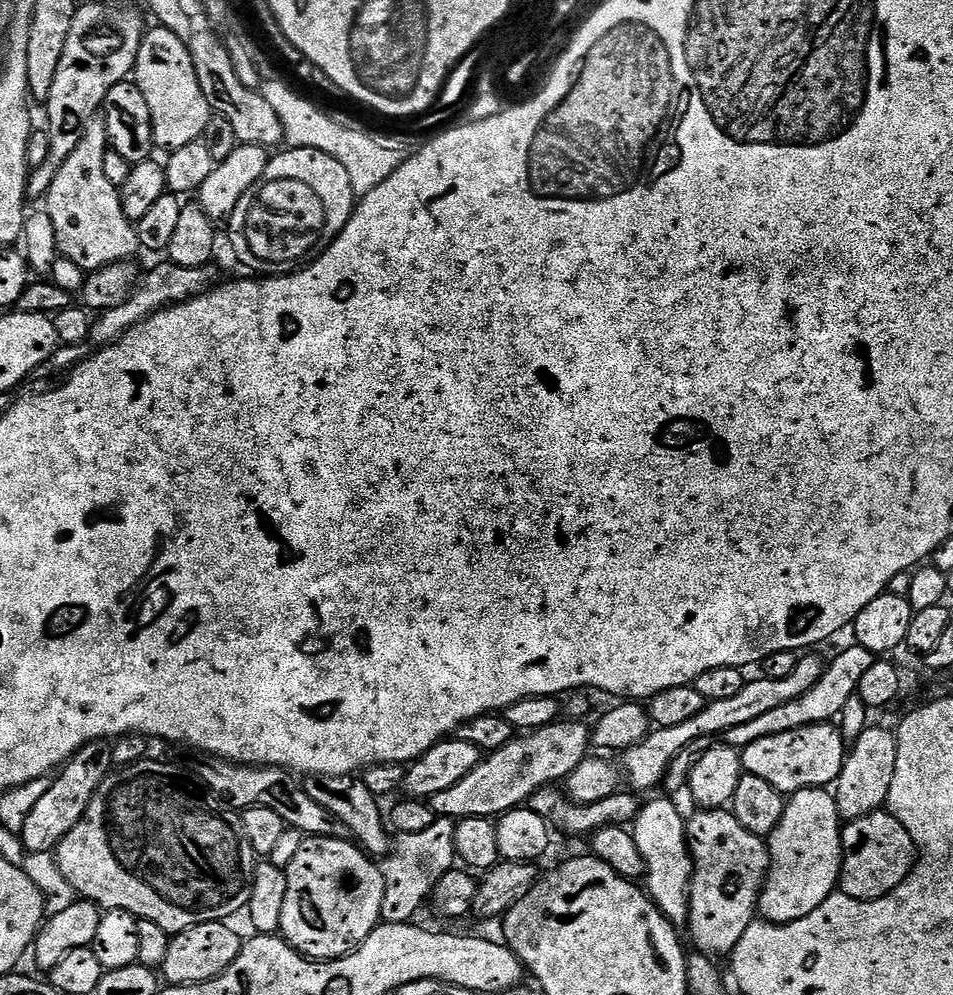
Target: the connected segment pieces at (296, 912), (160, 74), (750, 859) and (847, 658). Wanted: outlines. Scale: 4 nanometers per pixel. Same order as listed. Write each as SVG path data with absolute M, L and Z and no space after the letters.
M329 836L305 839L302 850L294 854L294 862L286 869L286 903L282 905L280 932L291 948L313 962L339 960L355 952L356 947L381 923L384 879L380 864L351 839L335 840Z
M152 26L145 31L140 39L134 83L138 90L142 90L146 106L150 106L150 122L157 149L190 146L190 142L203 137L214 113L206 102L206 94L202 94L202 86L198 86L198 74L194 74L194 62L190 62L190 50L186 50L170 30Z
M696 810L686 823L688 846L695 864L686 932L692 935L697 953L719 958L723 952L730 954L738 946L738 938L757 919L760 892L768 877L768 846L761 837L750 834L728 810Z
M855 642L849 644L849 648L842 649L832 661L830 659L827 661L822 678L814 686L810 686L810 690L806 690L802 698L794 698L794 702L786 702L783 706L746 722L743 726L734 726L726 730L722 733L723 743L729 748L743 750L750 746L750 742L758 742L758 738L766 738L770 734L790 734L790 730L802 730L806 726L835 721L849 698L857 695L862 674L866 674L866 670L870 670L870 666L874 666L877 661L873 652L866 650L861 644Z

